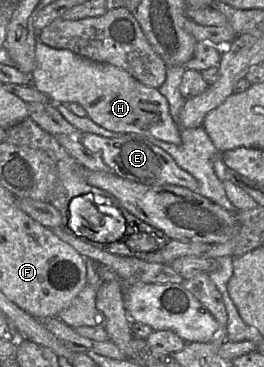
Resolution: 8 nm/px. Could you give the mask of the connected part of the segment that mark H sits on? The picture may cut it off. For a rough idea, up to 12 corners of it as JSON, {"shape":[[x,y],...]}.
{"shape":[[37,41],[30,84],[115,133],[181,144],[158,89]]}

